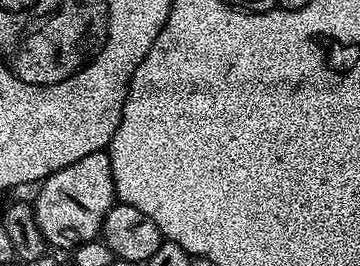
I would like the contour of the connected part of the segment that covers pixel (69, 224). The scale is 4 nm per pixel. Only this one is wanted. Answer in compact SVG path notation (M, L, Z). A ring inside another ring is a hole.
M107 152L86 155L70 167L62 167L54 175L39 182L34 200L38 227L53 250L71 250L73 247L97 240L101 236L104 217L117 204L116 184L112 178L112 159Z

